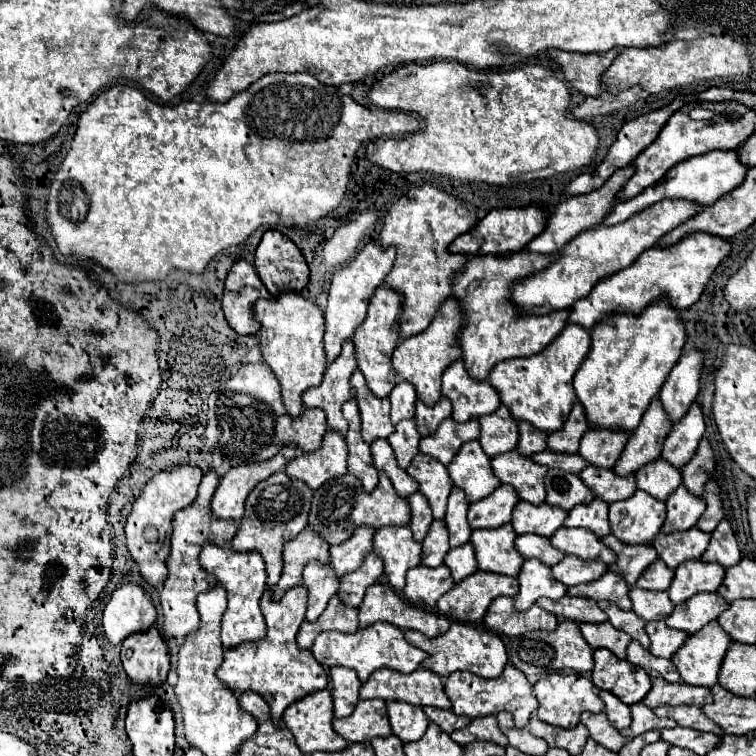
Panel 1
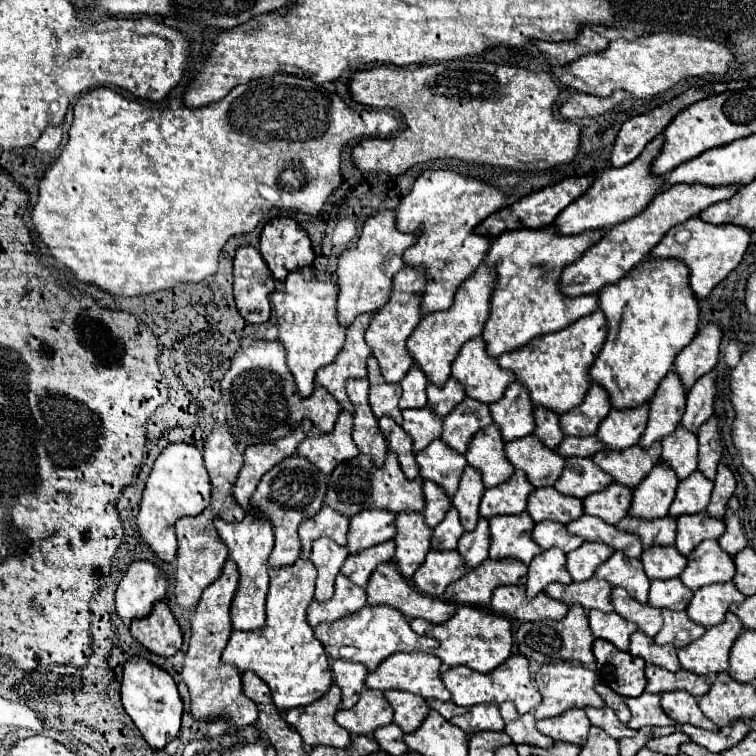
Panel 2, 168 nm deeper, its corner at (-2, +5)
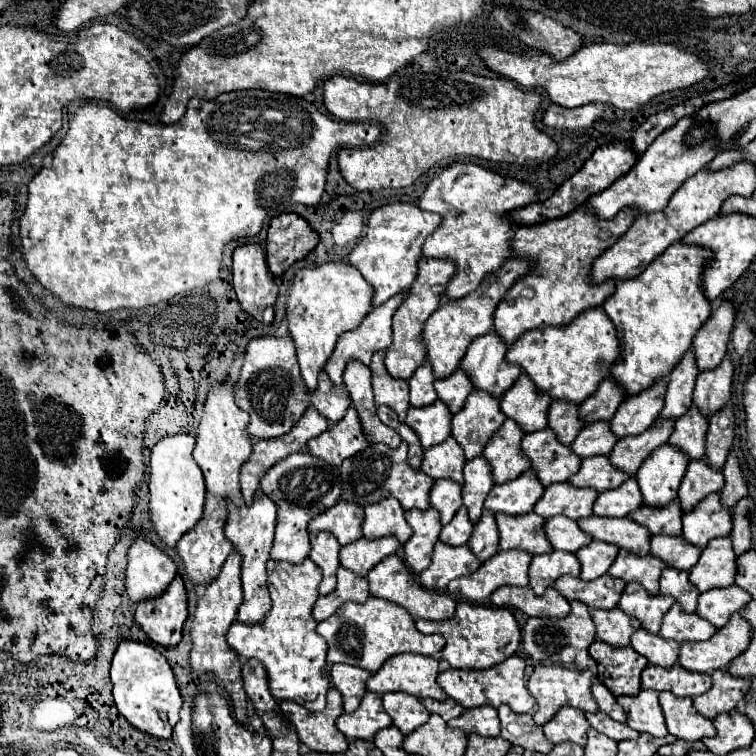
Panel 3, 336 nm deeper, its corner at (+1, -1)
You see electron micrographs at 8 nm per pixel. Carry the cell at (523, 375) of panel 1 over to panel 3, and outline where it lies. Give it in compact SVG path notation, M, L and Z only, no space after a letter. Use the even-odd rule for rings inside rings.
M592 307L582 311L572 323L564 327L544 327L524 333L514 345L510 345L506 359L518 363L524 373L538 385L540 391L548 393L552 399L564 399L572 403L582 403L592 395L602 379L608 377L608 367L620 355L616 339L616 327L602 307ZM598 361L604 361L604 367L598 367Z

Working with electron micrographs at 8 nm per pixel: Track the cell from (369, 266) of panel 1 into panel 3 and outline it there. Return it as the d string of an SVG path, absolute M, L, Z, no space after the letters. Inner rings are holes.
M394 203L372 211L366 235L348 255L348 261L362 273L362 277L374 285L372 307L382 305L392 295L408 289L416 279L418 261L422 259L422 245L428 235L438 227L440 215L422 211L416 203Z

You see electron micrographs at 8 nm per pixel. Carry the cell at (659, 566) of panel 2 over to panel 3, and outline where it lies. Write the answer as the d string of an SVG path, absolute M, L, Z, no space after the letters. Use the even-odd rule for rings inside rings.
M654 535L652 537L652 549L650 553L658 559L662 559L668 567L680 569L680 571L690 571L696 561L700 559L700 547L692 547L692 543L684 543L682 535Z

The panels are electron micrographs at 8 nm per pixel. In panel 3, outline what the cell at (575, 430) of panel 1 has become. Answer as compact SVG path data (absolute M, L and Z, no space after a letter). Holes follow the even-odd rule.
M608 377L598 385L594 395L590 395L588 399L584 399L584 403L580 403L580 417L584 419L584 423L600 419L610 421L624 399L626 399L624 391L620 391L620 387L612 383L612 377Z

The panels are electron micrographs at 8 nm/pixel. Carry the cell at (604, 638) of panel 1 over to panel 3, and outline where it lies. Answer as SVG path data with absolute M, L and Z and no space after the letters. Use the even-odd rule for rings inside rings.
M618 607L610 611L592 611L592 619L596 625L598 641L604 641L614 647L630 645L630 635L636 631L636 617L626 615Z

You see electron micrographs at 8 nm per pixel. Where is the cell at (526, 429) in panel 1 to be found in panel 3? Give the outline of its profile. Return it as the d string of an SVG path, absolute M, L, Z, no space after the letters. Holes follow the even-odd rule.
M552 401L548 411L548 427L558 435L558 439L564 445L570 445L584 423L580 423L580 415L576 415L578 405L576 403L556 403Z

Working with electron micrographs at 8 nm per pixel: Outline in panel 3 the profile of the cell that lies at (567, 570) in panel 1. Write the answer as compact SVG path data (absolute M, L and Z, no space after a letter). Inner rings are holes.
M592 541L590 545L582 547L580 551L576 551L576 557L580 559L580 565L582 565L580 577L584 581L602 577L614 563L616 555L618 555L616 545L608 545L608 543L600 543L600 541Z

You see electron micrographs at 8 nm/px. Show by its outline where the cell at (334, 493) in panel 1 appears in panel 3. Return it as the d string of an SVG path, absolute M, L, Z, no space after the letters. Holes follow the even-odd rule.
M402 441L396 449L390 449L384 443L370 443L364 451L360 451L358 455L346 459L340 467L340 477L342 477L342 499L354 501L358 505L370 505L380 501L382 497L396 497L402 507L408 509L428 509L430 507L430 489L434 479L424 475L420 469L410 469L408 461L406 461L406 453L408 453L408 445Z

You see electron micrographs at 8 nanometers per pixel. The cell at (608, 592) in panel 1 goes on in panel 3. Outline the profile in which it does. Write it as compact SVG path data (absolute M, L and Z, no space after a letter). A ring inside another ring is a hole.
M620 549L614 565L610 567L608 575L614 575L618 579L624 579L626 583L636 581L640 583L648 593L656 595L660 591L660 573L664 569L664 563L656 559L654 555L632 555L632 551Z

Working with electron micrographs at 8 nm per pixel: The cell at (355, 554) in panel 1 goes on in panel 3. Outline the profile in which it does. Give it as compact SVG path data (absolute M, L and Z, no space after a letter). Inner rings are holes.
M380 499L380 503L372 503L364 507L364 525L362 533L366 539L396 535L400 543L406 543L412 535L408 521L404 519L404 509L400 507L398 499Z

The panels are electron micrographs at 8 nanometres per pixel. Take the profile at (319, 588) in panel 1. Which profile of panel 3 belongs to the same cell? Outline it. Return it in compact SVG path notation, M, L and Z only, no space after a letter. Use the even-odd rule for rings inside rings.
M326 531L312 537L312 551L310 559L322 569L324 579L320 583L320 595L328 595L336 587L336 569L340 567L338 559L340 543L336 543L334 535L328 535Z

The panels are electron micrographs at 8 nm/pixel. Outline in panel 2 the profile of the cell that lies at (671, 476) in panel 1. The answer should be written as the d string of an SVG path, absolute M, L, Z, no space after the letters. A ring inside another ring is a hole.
M679 425L675 433L665 437L661 443L663 453L659 463L671 467L677 479L685 479L697 469L697 437L683 429L683 425Z

